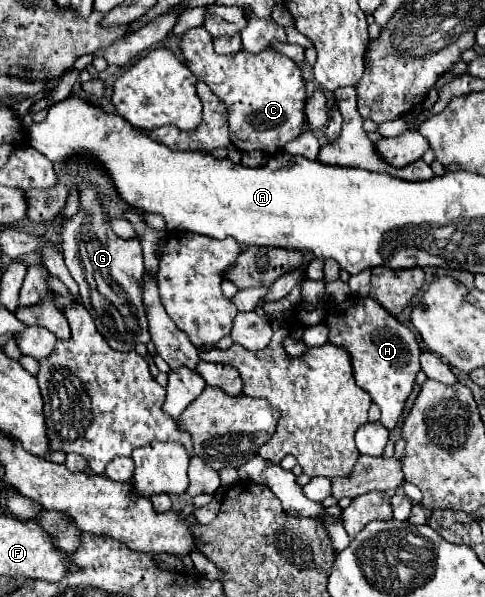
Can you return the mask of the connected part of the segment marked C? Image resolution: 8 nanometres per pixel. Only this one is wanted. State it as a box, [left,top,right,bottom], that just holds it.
[179,25,306,155]

